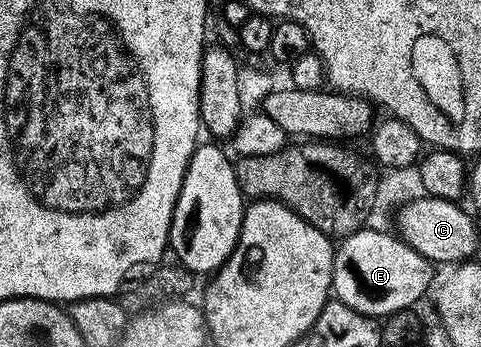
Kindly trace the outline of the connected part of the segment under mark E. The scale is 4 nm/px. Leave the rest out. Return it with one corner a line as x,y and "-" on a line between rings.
363,227
343,238
335,248
333,283
335,300
358,314
382,319
410,309
429,289
437,266
387,230

